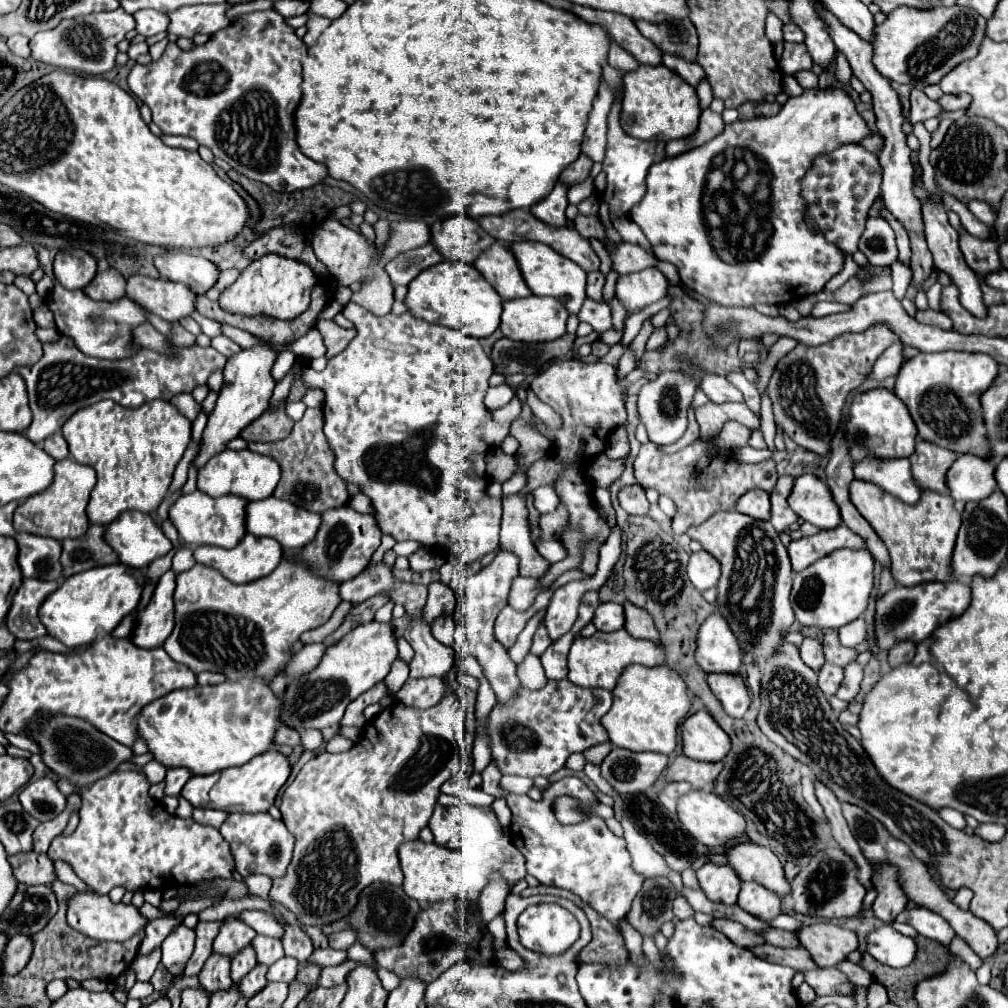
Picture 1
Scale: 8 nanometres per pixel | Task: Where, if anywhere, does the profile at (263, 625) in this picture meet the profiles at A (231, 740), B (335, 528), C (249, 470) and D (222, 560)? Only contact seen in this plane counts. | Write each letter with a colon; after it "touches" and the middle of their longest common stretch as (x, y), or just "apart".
A: touches (248, 679)
B: touches (315, 571)
C: apart
D: touches (233, 581)

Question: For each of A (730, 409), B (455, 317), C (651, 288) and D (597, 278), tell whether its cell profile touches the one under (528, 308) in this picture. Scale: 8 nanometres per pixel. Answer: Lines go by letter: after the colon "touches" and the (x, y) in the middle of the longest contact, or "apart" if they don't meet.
A: apart
B: touches (501, 314)
C: apart
D: apart

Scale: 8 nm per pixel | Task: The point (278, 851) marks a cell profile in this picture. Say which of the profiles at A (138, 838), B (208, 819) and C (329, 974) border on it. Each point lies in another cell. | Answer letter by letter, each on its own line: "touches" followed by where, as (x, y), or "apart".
A: touches (229, 847)
B: touches (224, 820)
C: apart

